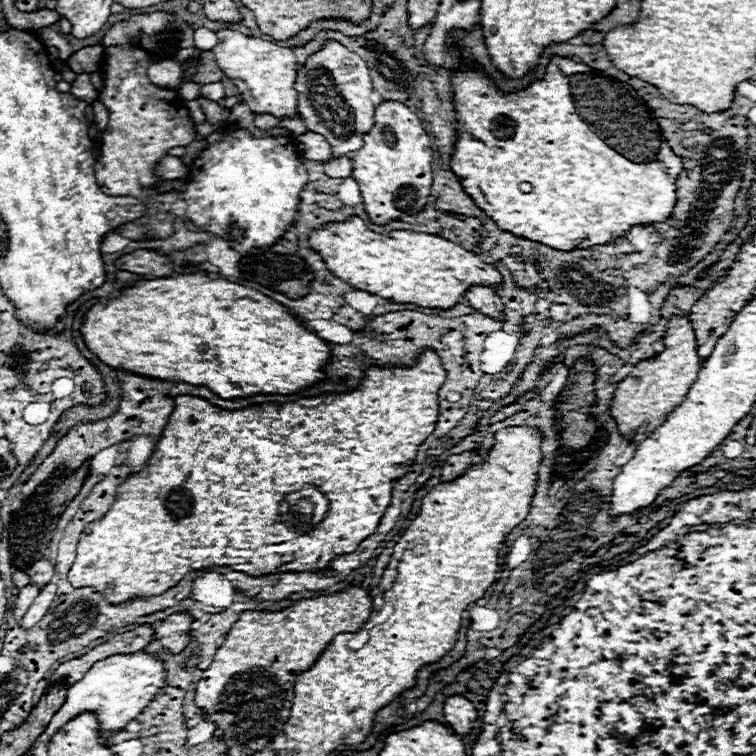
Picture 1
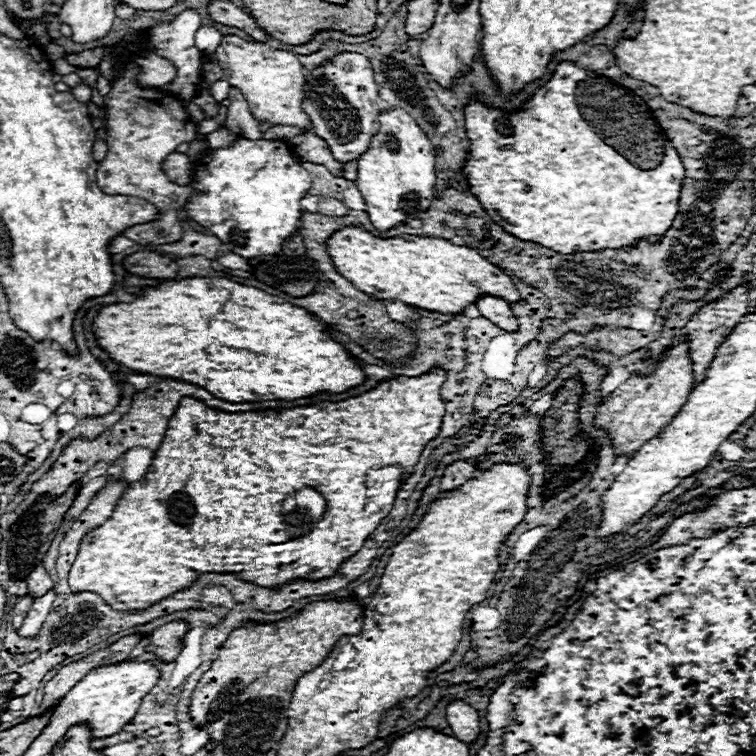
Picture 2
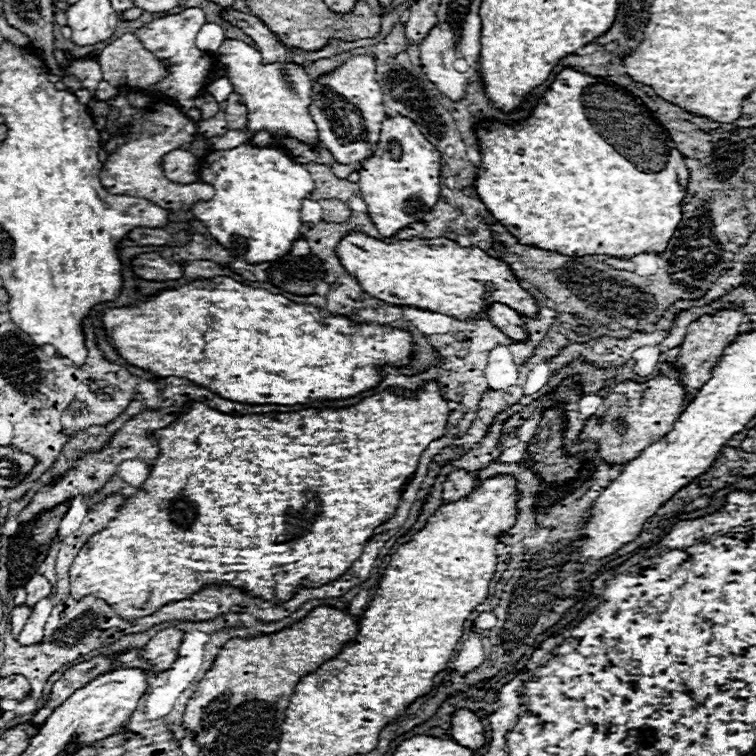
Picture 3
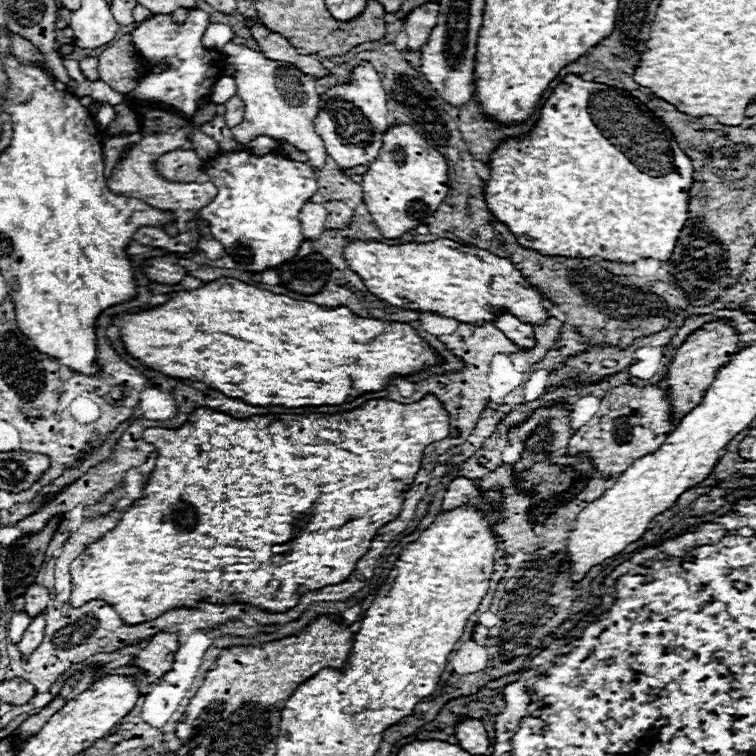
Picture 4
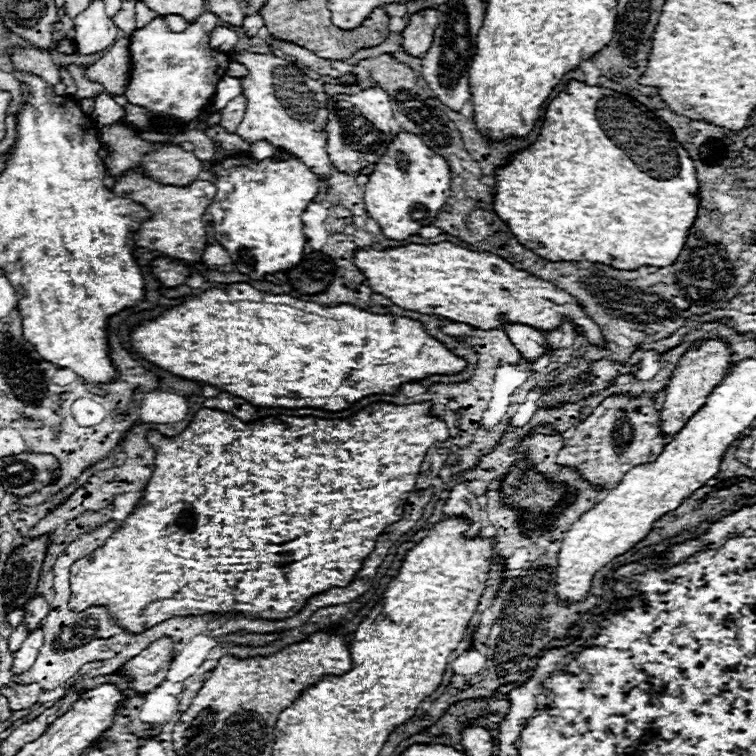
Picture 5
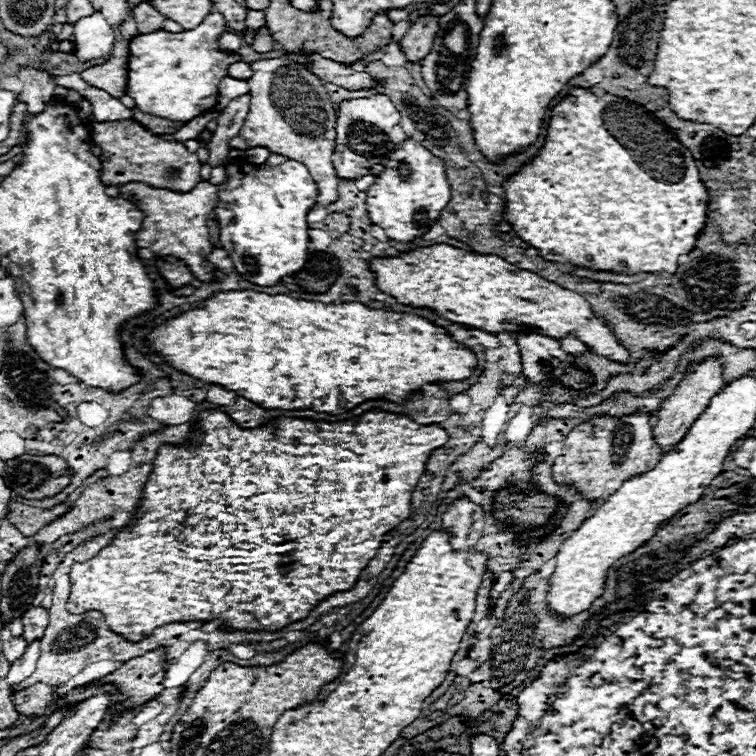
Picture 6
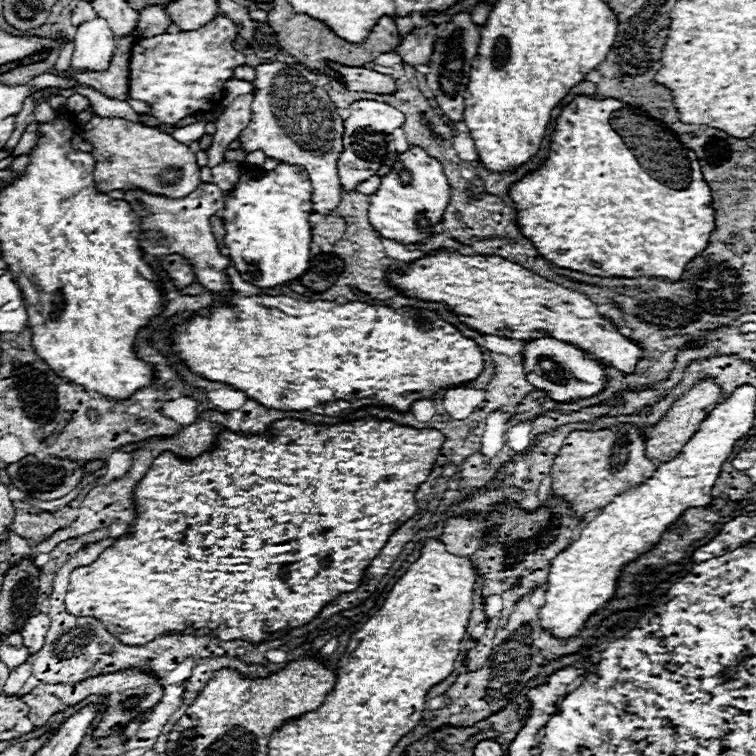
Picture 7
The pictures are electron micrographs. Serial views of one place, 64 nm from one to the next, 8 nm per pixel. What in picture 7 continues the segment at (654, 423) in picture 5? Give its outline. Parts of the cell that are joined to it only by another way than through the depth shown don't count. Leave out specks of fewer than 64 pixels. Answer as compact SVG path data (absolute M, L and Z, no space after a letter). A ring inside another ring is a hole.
M620 424L602 430L574 430L564 440L560 454L554 460L550 478L552 490L564 496L578 518L584 518L596 508L604 508L614 496L630 486L642 484L656 470L656 462L646 458L644 432L634 424Z

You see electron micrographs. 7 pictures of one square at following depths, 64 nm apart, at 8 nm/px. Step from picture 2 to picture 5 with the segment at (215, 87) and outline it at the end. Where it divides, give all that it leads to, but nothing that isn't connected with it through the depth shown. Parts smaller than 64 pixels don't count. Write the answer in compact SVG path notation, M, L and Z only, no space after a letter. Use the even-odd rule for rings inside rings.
M222 76L220 84L216 84L216 96L212 98L212 108L214 110L222 110L232 98L242 94L242 86L238 78L232 76Z

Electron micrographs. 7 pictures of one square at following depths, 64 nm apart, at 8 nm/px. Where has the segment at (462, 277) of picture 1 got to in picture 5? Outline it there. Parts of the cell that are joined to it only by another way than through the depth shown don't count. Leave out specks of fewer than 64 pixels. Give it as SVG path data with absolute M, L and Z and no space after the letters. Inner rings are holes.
M452 242L408 244L398 248L364 248L354 254L356 268L366 276L370 288L388 296L392 304L422 314L436 314L446 320L464 322L490 330L506 322L520 322L540 330L554 330L566 320L584 328L592 344L602 344L598 326L586 318L572 296L560 288L516 270L504 258L490 252L474 252Z

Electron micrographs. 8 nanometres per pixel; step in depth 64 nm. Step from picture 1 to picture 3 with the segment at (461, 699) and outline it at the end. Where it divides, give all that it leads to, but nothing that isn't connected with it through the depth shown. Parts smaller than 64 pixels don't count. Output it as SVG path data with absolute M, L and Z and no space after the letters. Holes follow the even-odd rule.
M458 708L452 716L450 716L450 724L452 724L452 738L470 748L470 750L478 750L484 746L484 726L480 722L480 718L468 710L468 708Z

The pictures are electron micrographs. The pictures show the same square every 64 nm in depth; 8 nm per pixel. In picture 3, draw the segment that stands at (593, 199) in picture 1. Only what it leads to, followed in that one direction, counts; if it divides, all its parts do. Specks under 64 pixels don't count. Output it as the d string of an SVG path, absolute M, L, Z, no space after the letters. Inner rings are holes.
M562 68L550 88L538 98L532 114L514 124L514 122L498 122L488 120L480 122L476 126L478 146L480 146L480 168L476 170L474 188L480 200L486 204L488 212L512 232L520 240L520 244L532 244L544 250L560 252L566 256L586 256L586 254L604 254L604 256L618 256L618 258L630 258L642 252L664 252L668 246L668 240L672 238L672 232L678 228L678 222L682 218L682 198L688 186L688 168L684 166L684 156L674 148L674 142L670 140L668 130L656 122L654 114L648 110L648 106L636 98L630 90L620 88L614 82L608 82L598 76L582 74L574 68ZM656 188L660 188L660 204L656 204Z

